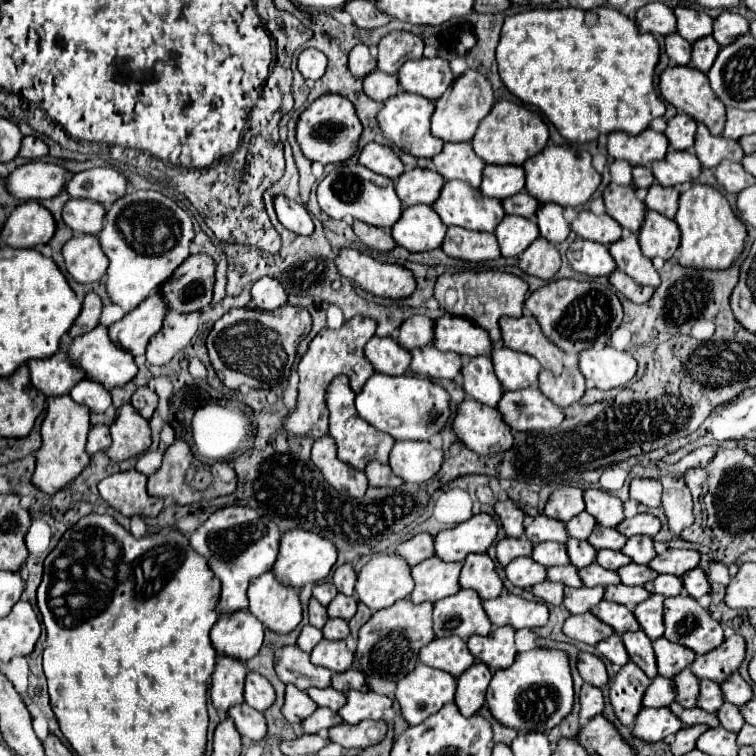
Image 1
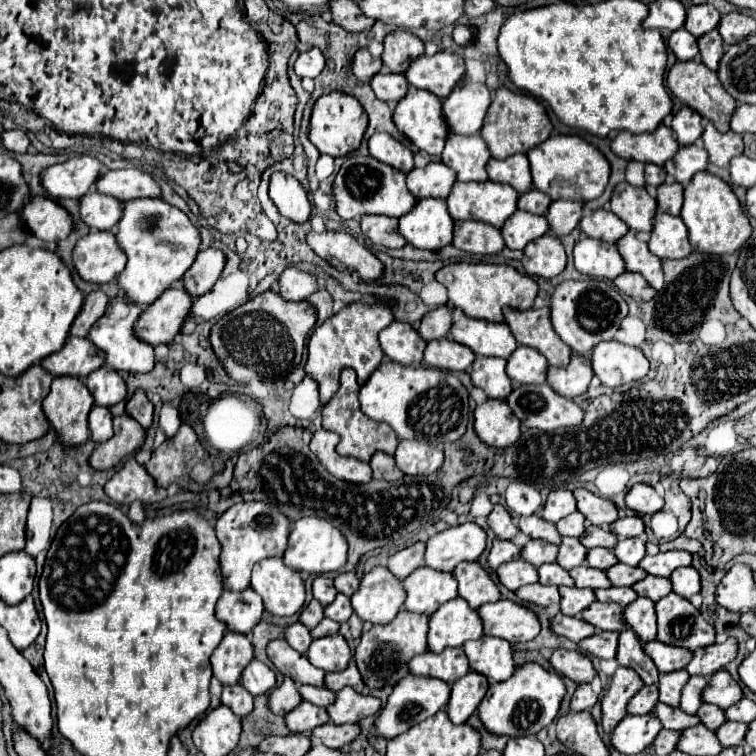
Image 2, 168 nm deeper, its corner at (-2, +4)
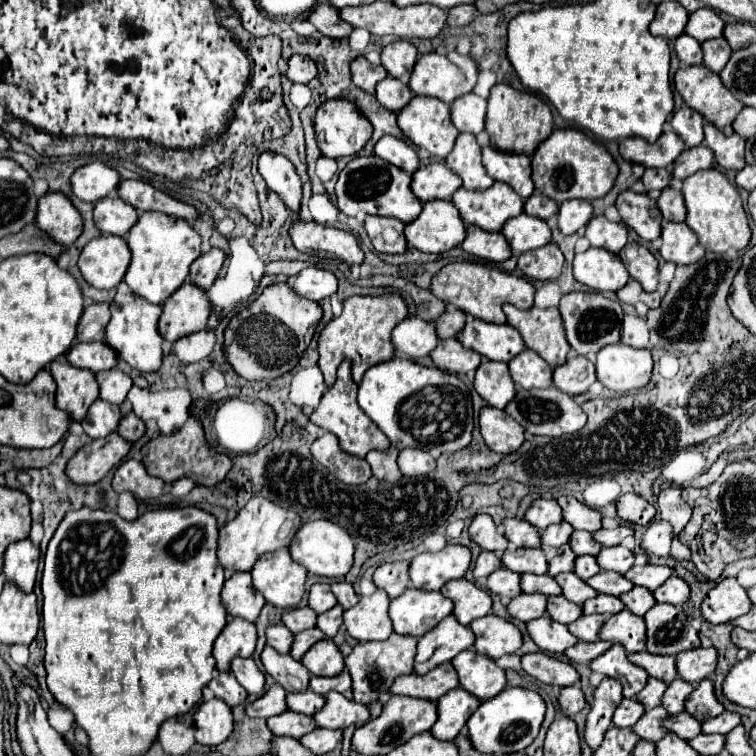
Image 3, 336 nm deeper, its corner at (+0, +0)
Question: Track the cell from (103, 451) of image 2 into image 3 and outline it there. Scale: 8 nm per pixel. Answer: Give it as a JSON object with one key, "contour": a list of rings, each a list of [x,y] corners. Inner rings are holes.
{"contour":[[[116,432],[106,436],[106,442],[100,444],[92,440],[84,448],[80,448],[66,466],[66,476],[74,484],[96,484],[100,482],[114,466],[118,466],[126,454],[130,452],[130,444],[116,436]]]}

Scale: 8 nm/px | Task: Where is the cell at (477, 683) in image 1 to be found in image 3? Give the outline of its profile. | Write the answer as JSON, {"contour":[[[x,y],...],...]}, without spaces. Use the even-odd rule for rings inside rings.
{"contour":[[[454,688],[438,700],[438,720],[430,734],[438,740],[454,740],[478,706],[480,702],[474,696],[468,696],[462,688]]]}

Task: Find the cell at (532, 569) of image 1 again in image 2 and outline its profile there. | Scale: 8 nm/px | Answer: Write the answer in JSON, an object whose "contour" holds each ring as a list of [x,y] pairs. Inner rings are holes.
{"contour":[[[522,558],[502,564],[496,572],[498,572],[500,582],[510,590],[518,590],[524,584],[532,584],[538,580],[538,570]]]}

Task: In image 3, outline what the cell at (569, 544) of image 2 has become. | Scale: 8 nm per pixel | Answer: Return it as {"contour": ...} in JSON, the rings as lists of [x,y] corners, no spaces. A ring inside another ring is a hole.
{"contour":[[[564,544],[558,554],[548,562],[548,574],[550,576],[556,576],[560,572],[572,572],[572,564],[574,564],[574,558],[576,554],[572,552],[572,548],[568,548],[568,544]]]}

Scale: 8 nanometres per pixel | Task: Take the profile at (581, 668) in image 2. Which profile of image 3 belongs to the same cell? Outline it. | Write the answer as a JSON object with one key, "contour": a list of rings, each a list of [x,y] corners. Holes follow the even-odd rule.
{"contour":[[[544,652],[524,654],[520,660],[522,660],[522,670],[528,676],[536,678],[538,682],[544,682],[550,686],[568,686],[580,680],[580,674],[570,664],[560,662]]]}

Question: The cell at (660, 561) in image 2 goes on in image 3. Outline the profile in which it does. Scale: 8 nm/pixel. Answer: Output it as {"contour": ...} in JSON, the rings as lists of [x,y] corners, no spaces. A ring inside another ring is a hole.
{"contour":[[[632,566],[624,576],[628,576],[628,580],[634,586],[644,586],[648,590],[656,590],[658,586],[664,584],[664,580],[672,574],[672,570],[668,566]]]}

